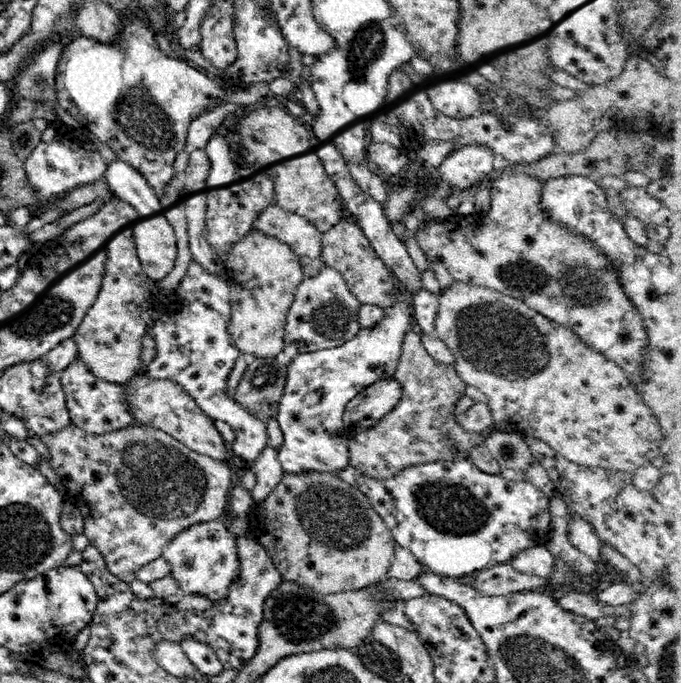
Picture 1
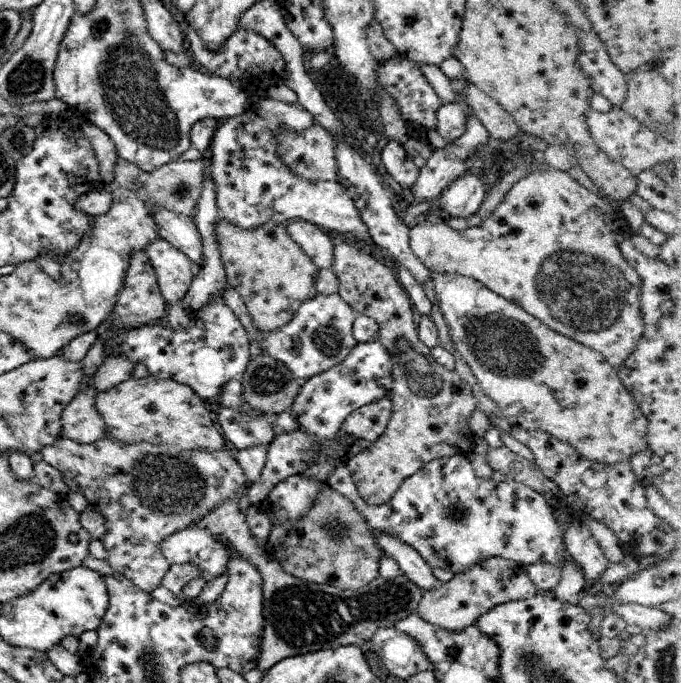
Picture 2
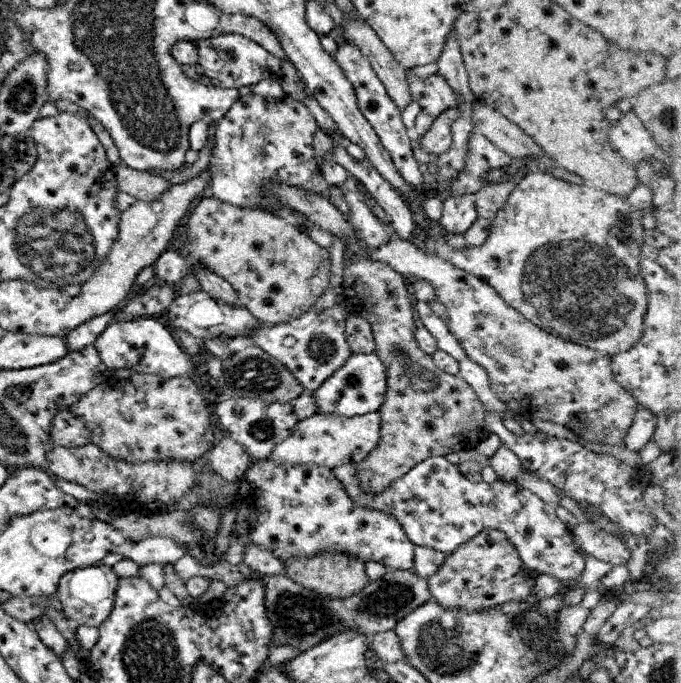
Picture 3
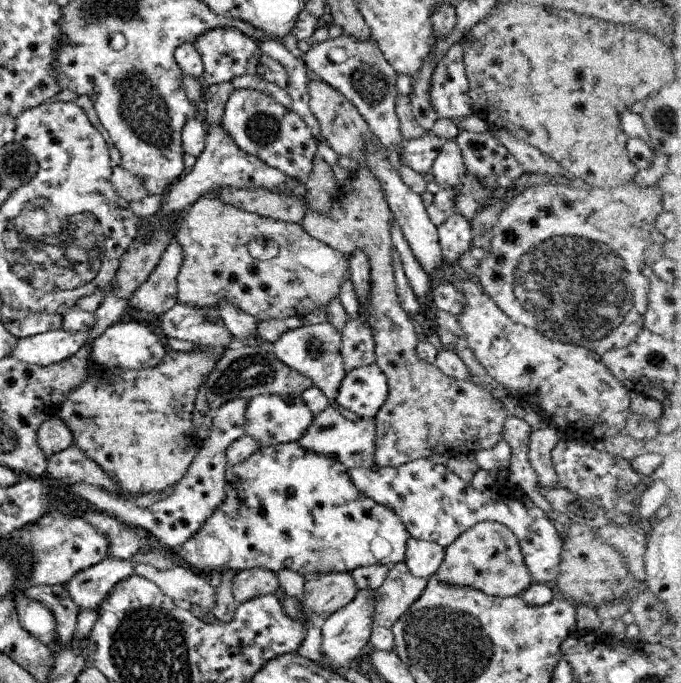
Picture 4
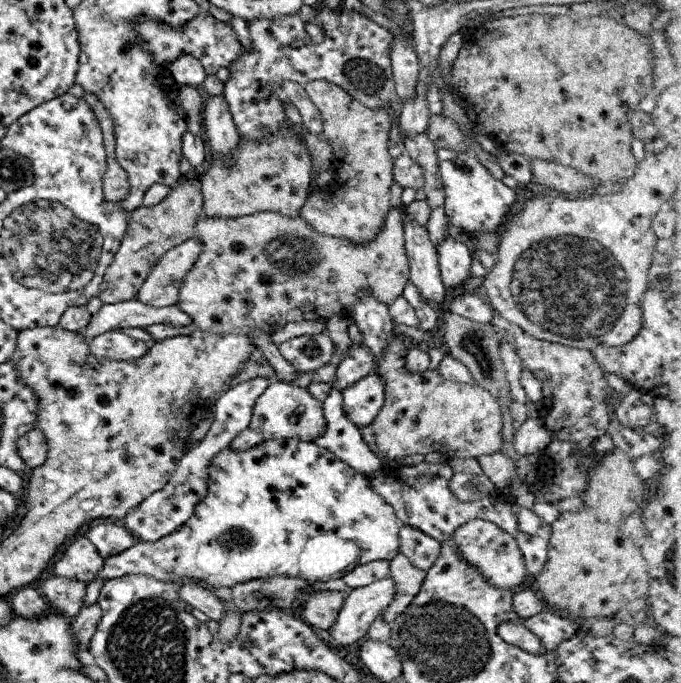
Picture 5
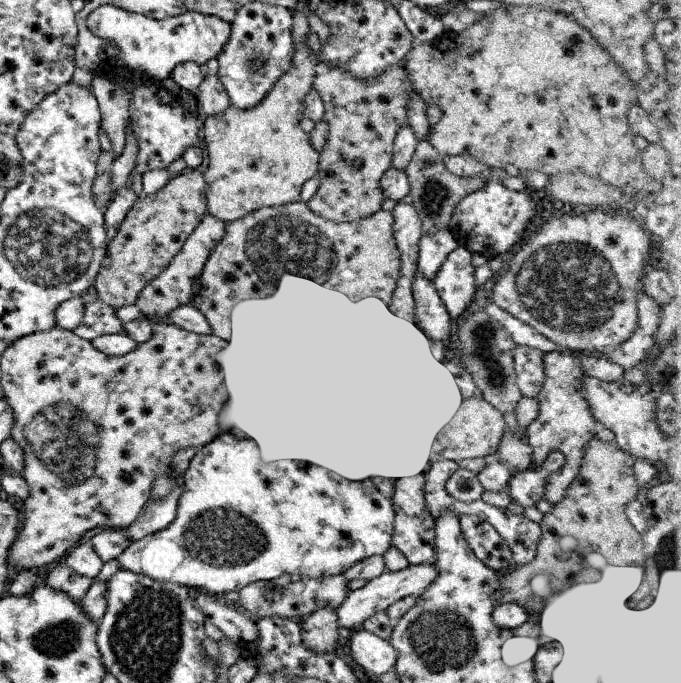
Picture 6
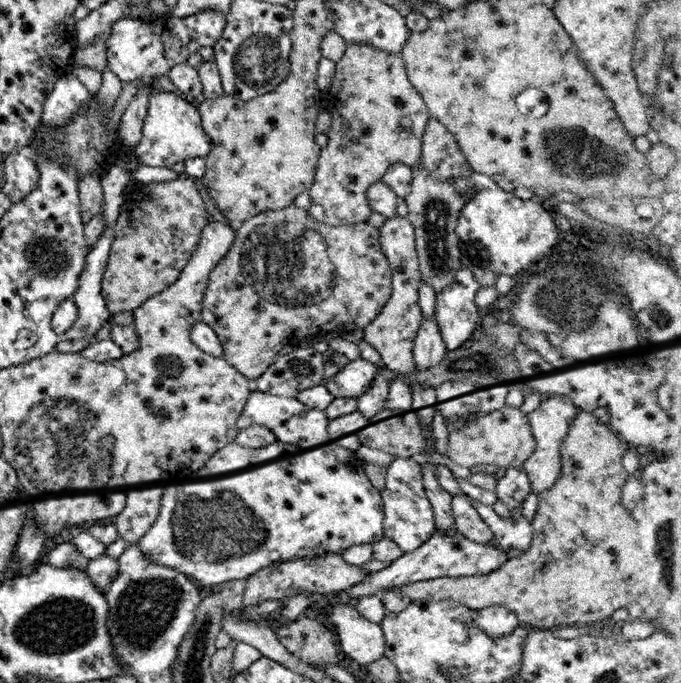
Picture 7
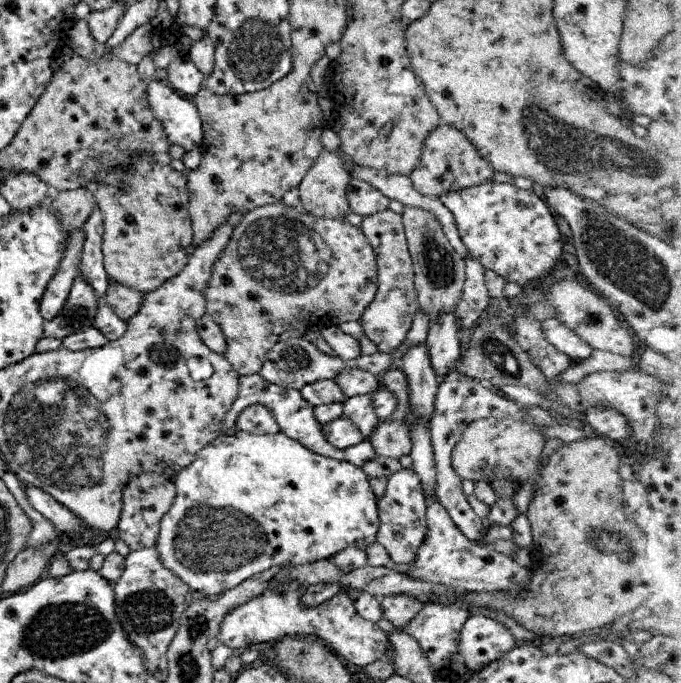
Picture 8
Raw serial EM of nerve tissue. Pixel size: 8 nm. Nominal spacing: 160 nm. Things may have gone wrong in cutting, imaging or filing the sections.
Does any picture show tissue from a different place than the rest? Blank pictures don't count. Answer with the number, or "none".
none

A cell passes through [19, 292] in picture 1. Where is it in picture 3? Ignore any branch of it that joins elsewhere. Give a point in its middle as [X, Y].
[146, 230]

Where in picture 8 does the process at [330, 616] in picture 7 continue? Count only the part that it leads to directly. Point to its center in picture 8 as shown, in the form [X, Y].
[278, 612]

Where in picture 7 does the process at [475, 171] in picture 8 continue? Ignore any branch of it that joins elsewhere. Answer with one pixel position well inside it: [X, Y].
[441, 155]

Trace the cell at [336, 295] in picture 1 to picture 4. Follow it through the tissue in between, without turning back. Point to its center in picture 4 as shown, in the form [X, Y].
[314, 350]

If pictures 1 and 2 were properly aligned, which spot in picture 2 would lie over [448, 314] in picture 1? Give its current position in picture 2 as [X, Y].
[451, 319]

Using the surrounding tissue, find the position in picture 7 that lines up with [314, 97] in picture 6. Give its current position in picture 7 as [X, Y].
[315, 102]

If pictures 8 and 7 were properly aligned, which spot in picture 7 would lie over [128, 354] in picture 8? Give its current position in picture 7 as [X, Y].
[131, 366]

